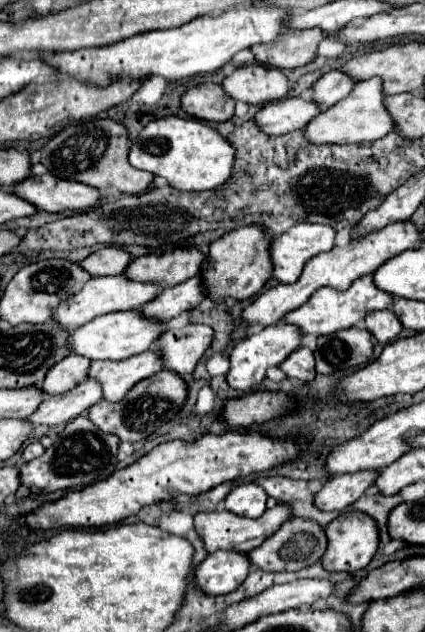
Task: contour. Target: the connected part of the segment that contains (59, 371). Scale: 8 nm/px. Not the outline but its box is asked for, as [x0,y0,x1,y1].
[42,354,90,394]

